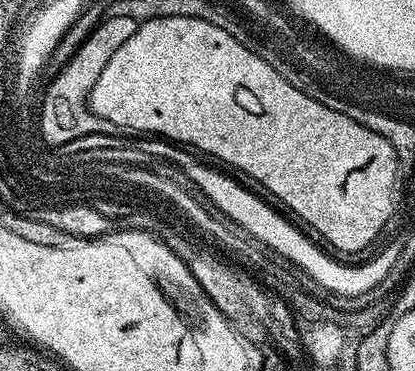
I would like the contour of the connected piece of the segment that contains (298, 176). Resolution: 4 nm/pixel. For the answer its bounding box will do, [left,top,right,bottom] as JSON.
[90,17,390,255]

